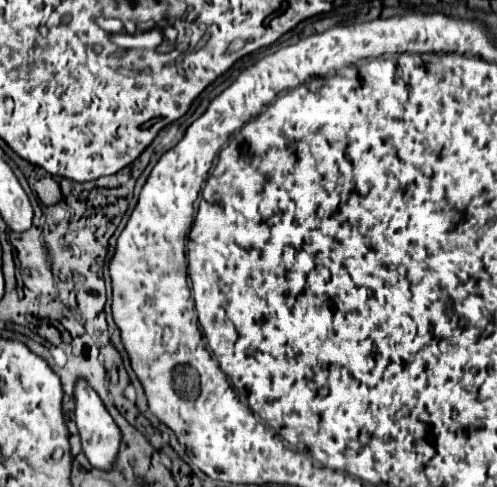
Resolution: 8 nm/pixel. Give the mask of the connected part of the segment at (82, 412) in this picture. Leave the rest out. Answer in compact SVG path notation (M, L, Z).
M83 378L75 382L75 424L79 428L79 436L81 436L81 442L83 442L83 452L89 458L91 466L95 466L99 470L109 470L111 464L115 462L117 452L119 452L121 432L115 426L109 412L105 410L99 394Z

